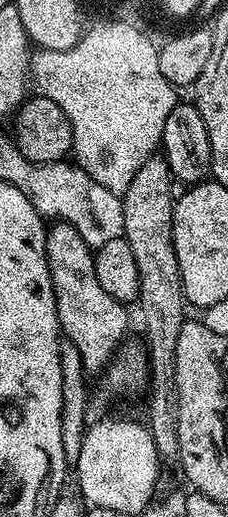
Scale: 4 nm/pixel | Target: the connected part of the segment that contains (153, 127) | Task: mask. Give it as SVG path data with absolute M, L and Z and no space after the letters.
M111 17L102 19L101 23L93 27L91 24L85 30L87 40L68 54L37 50L30 59L30 79L39 94L50 97L50 101L66 113L72 126L71 154L76 166L94 177L98 185L122 193L134 179L134 173L138 173L149 155L161 146L166 117L170 117L170 109L177 105L178 91L156 70L160 53L150 53L149 44L128 25L121 26L121 22L115 22Z

